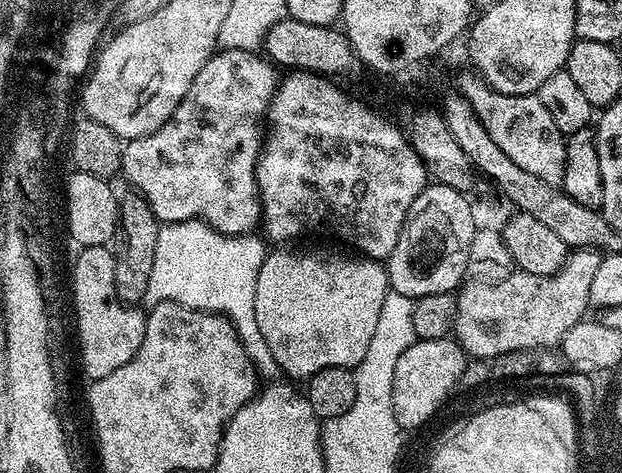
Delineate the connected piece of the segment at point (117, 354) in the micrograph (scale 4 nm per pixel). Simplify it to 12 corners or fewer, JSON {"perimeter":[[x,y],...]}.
{"perimeter":[[85,245],[71,269],[93,382],[142,347],[146,317],[120,302],[116,254]]}

